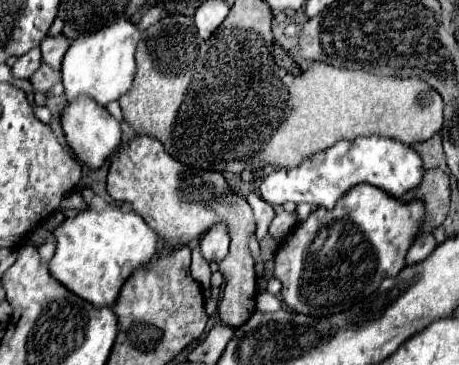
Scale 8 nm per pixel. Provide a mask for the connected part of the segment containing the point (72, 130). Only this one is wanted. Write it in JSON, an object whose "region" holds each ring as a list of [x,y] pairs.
{"region":[[[81,96],[73,102],[65,102],[65,108],[61,112],[61,128],[65,134],[65,142],[69,144],[73,154],[93,170],[97,170],[107,158],[111,158],[121,144],[119,122],[105,110],[105,106],[95,104],[95,100],[89,100],[87,96]]]}

